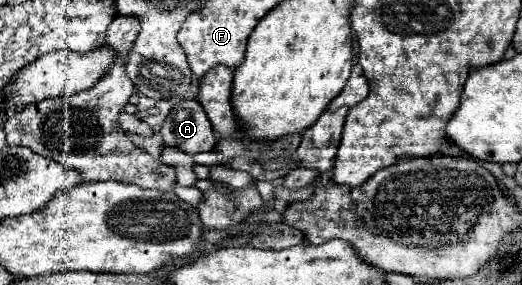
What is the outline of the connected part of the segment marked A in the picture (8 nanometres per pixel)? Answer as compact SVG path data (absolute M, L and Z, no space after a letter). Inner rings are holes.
M180 100L162 124L162 142L184 154L208 152L216 146L214 130L198 100Z

